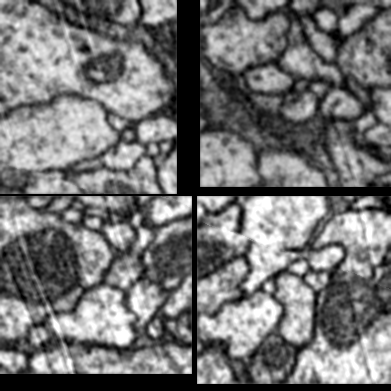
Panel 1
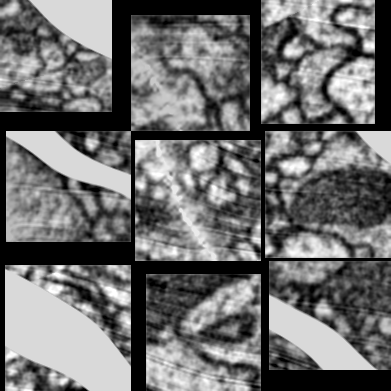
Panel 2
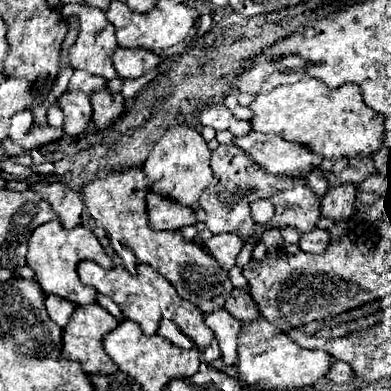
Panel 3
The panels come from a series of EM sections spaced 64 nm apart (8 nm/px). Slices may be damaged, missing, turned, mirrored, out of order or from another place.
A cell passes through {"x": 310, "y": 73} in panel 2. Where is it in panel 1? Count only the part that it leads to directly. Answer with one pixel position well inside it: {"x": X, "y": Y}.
{"x": 296, "y": 324}

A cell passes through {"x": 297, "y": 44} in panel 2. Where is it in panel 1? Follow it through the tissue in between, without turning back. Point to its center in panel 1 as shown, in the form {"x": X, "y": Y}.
{"x": 318, "y": 281}

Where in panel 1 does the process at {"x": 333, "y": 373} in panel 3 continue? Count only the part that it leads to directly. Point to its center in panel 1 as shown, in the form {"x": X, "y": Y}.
{"x": 39, "y": 336}

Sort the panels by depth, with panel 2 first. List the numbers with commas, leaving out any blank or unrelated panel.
2, 3, 1

